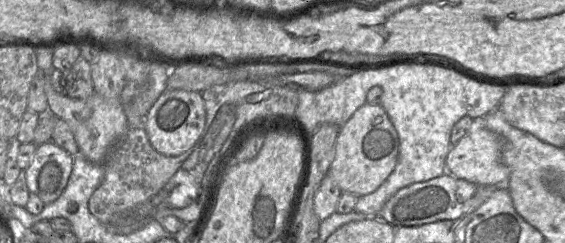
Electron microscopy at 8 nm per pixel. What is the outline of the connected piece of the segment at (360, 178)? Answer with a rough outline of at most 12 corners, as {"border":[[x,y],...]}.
{"border":[[366,103],[336,138],[326,175],[343,193],[376,191],[395,169],[399,137]]}

